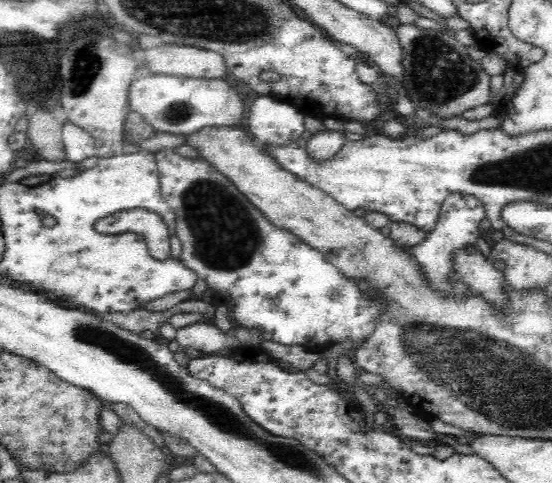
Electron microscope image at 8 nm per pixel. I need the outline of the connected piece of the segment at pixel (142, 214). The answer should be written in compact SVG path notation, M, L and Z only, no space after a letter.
M137 208L101 218L101 220L97 220L95 230L99 234L125 232L139 234L145 241L149 257L153 261L163 261L169 258L168 229L157 214L148 212L148 210Z

